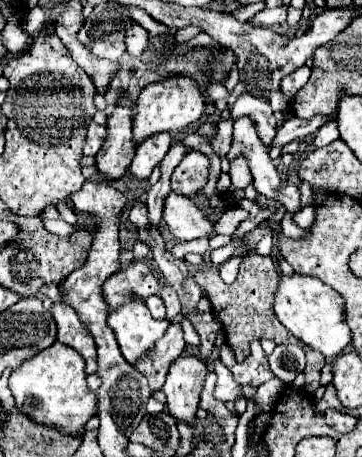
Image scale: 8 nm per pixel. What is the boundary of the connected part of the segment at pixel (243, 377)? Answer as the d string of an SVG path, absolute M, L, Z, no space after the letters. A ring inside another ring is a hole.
M255 340L251 344L251 356L245 362L237 362L231 348L227 348L225 344L219 350L219 356L223 360L223 364L233 372L235 382L239 384L251 384L251 386L261 386L265 380L273 378L273 372L269 368L267 356L261 350L261 344Z

